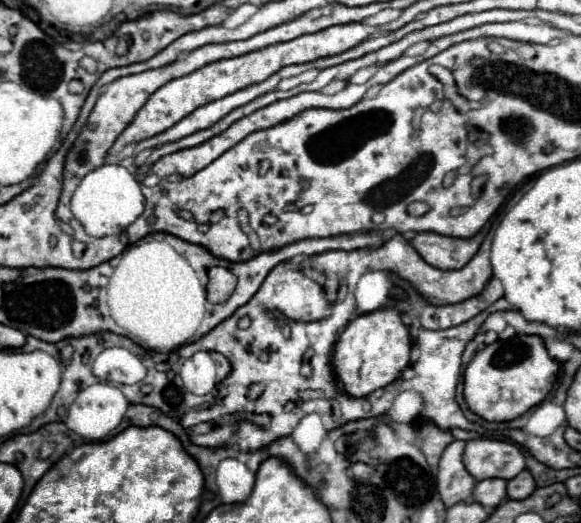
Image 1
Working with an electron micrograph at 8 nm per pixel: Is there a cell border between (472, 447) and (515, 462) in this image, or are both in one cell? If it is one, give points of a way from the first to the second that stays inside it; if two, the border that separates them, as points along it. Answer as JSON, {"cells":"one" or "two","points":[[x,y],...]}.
{"cells":"one","points":[[499,451],[505,458],[515,460]]}

